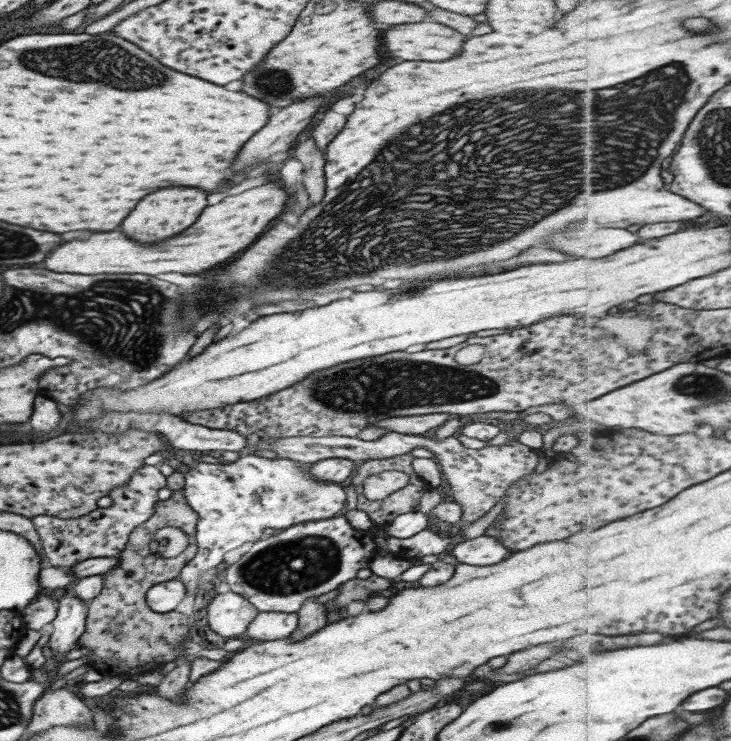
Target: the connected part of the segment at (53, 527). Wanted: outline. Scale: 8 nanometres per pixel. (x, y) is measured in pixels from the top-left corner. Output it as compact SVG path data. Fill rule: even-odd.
M143 465L124 485L108 492L112 504L107 508L96 507L77 518L31 517L30 521L40 538L45 565L69 568L87 559L117 557L127 544L128 534L151 516L158 501L157 490L165 486L166 478L159 472L158 466Z

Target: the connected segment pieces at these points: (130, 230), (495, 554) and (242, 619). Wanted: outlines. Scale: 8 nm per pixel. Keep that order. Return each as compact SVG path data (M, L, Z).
M169 186L169 188L159 188L147 196L143 196L135 208L125 216L125 220L119 224L123 234L129 238L135 238L139 242L153 242L153 240L163 240L169 236L179 234L183 228L195 222L195 218L201 214L201 210L207 206L205 202L205 192L187 188L187 186Z
M485 534L471 539L457 539L449 549L458 562L471 566L497 564L507 556L505 547L495 542L495 538Z
M231 591L215 593L206 604L207 626L224 639L236 638L244 632L258 613L252 604Z

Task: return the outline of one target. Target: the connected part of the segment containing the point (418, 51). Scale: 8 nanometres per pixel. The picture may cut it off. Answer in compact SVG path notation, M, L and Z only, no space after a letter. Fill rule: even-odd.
M413 22L391 26L381 34L381 44L391 56L401 60L441 62L453 58L463 44L463 36L435 22Z

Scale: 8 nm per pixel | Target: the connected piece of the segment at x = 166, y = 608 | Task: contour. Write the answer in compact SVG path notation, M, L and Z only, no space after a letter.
M177 578L150 586L144 594L146 605L156 613L173 611L185 595L185 587Z

